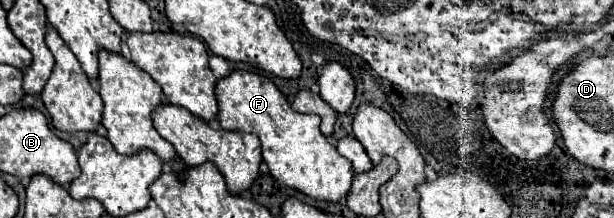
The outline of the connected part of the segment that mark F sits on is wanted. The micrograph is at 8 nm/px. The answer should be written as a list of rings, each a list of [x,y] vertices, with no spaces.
[[[232,69],[226,77],[218,79],[216,99],[220,125],[228,131],[254,133],[262,143],[262,159],[278,183],[294,187],[314,199],[338,201],[348,195],[354,177],[352,165],[338,155],[336,147],[320,133],[320,117],[296,113],[268,77]]]

